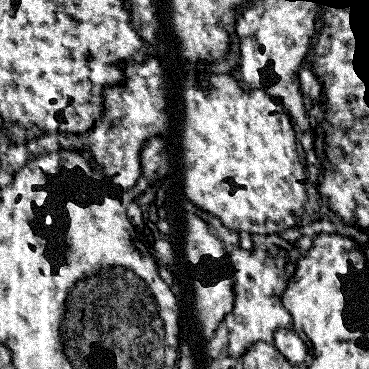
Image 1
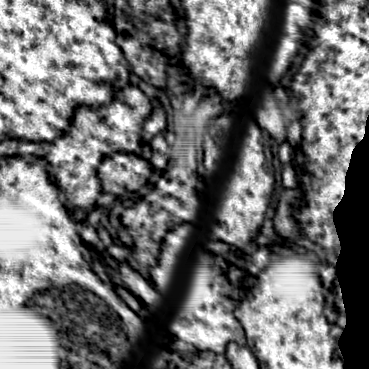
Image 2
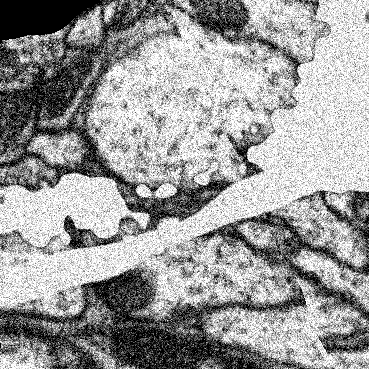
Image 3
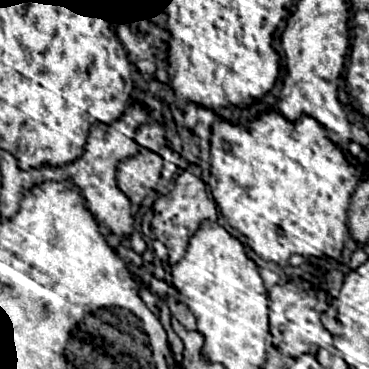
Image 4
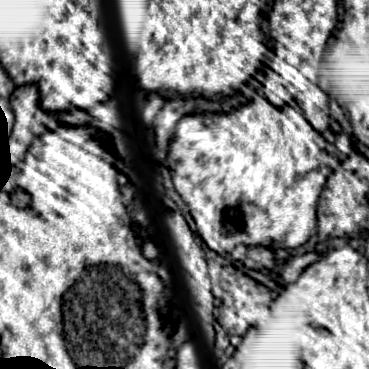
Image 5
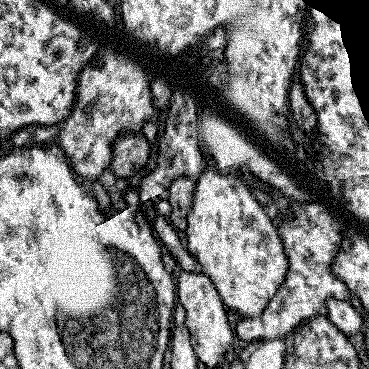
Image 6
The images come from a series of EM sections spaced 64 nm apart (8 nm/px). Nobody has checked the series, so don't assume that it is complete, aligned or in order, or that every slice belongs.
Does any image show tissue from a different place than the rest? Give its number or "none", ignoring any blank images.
3

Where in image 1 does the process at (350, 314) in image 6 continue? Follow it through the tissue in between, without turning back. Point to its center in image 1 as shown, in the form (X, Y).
(291, 348)

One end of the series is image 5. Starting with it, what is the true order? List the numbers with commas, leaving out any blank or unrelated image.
5, 4, 2, 1, 6

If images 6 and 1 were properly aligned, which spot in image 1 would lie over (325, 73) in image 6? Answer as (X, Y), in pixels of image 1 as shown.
(341, 47)

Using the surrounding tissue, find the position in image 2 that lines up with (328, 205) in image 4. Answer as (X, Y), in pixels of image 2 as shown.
(247, 201)

